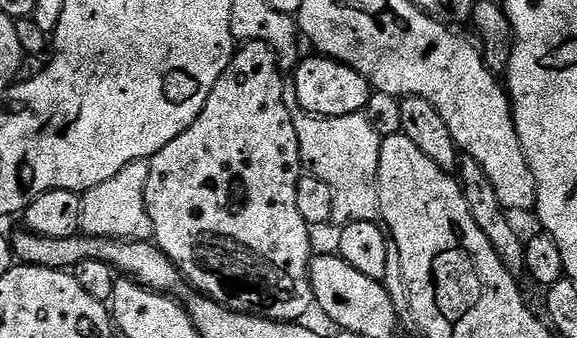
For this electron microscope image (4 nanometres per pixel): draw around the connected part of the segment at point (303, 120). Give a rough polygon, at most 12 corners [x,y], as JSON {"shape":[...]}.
{"shape":[[294,112],[331,223],[376,222],[381,137],[366,114]]}

